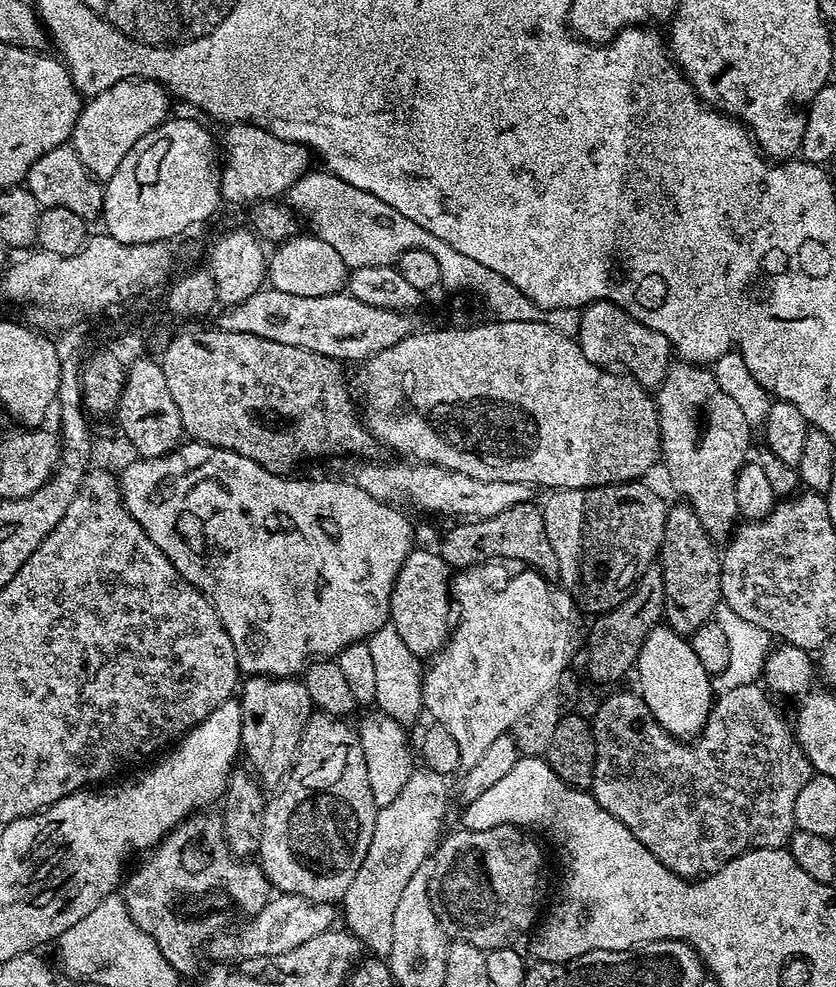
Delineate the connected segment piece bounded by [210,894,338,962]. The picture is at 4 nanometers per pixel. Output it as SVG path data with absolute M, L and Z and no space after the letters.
M277 895L269 899L267 906L255 916L243 921L244 928L236 932L225 931L223 934L212 937L212 960L216 962L232 962L235 956L251 958L253 956L285 954L288 950L300 947L302 942L309 941L316 934L331 929L338 920L338 912L331 904L315 904L301 896Z

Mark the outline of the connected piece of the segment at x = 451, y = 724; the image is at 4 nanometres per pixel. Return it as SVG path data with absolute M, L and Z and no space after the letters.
M460 570L451 577L450 595L458 615L444 647L431 657L432 665L422 672L423 711L427 715L429 712L435 723L446 726L454 742L458 742L460 768L464 770L474 766L490 750L494 738L509 735L519 718L556 688L558 680L569 671L568 663L575 658L576 647L582 644L581 613L563 587L534 571L520 570L501 588L488 592L483 578L476 572L479 571Z

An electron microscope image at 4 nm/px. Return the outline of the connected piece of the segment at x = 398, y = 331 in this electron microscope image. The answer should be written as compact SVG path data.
M261 286L237 304L229 304L217 320L215 327L234 334L258 334L258 338L270 338L270 342L283 342L286 346L302 346L314 354L329 356L341 362L363 362L382 350L390 350L394 342L411 336L414 331L412 316L406 312L382 310L378 306L366 306L358 298L343 291L325 296L282 294L282 290Z

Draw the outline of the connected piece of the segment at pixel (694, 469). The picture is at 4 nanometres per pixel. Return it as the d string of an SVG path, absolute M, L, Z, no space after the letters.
M687 362L669 363L664 380L655 389L654 399L660 419L662 468L664 464L673 490L698 514L698 522L702 522L711 540L727 541L740 516L734 482L738 470L750 456L750 422L746 414L742 414L738 402L718 386L715 371Z

